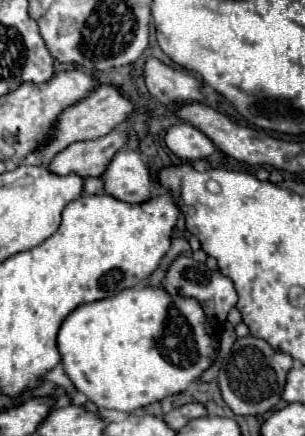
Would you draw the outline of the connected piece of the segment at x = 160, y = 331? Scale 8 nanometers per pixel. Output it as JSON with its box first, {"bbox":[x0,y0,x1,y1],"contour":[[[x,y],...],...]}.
{"bbox":[58,288,220,412],"contour":[[[128,288],[112,298],[104,298],[104,300],[96,300],[96,302],[88,302],[88,304],[82,304],[80,308],[76,308],[62,324],[60,332],[58,332],[58,350],[62,354],[62,368],[66,372],[66,376],[72,380],[74,388],[78,392],[82,392],[90,402],[94,402],[98,408],[108,408],[108,410],[120,410],[120,412],[134,412],[136,408],[142,408],[142,406],[148,406],[152,404],[154,400],[162,400],[170,394],[178,394],[178,392],[184,392],[206,368],[212,366],[212,362],[216,360],[216,354],[218,354],[218,344],[220,344],[220,336],[212,332],[212,328],[208,326],[206,322],[206,316],[204,316],[204,310],[202,306],[194,300],[194,298],[182,298],[178,294],[168,294],[164,288]]]}

